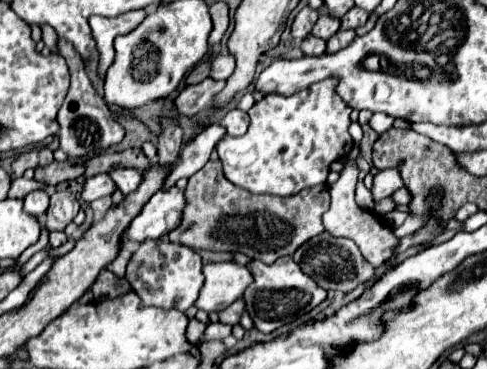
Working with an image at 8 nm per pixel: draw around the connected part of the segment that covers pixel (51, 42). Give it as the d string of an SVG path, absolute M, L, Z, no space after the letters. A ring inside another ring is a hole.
M42 25L41 30L42 30L42 41L44 42L45 46L47 46L52 53L57 53L58 35L57 33L55 33L56 31L49 25Z

